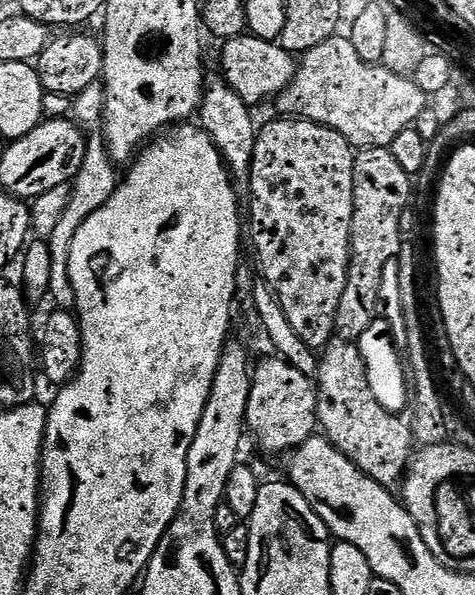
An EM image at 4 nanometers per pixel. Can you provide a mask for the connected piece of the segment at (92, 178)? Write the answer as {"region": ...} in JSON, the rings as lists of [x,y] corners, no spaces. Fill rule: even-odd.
{"region":[[[102,79],[93,82],[90,86],[85,86],[81,94],[73,98],[73,119],[80,128],[83,129],[87,137],[87,149],[85,150],[85,162],[81,162],[81,170],[77,170],[74,181],[71,184],[71,197],[69,204],[65,208],[65,214],[61,217],[61,222],[53,231],[49,239],[52,254],[52,280],[49,291],[50,299],[55,299],[54,307],[56,309],[71,310],[75,308],[75,285],[69,278],[69,246],[73,242],[73,234],[115,192],[115,185],[119,183],[121,176],[117,171],[117,165],[112,160],[107,149],[107,138],[103,135],[103,115],[105,114],[105,86]]]}

